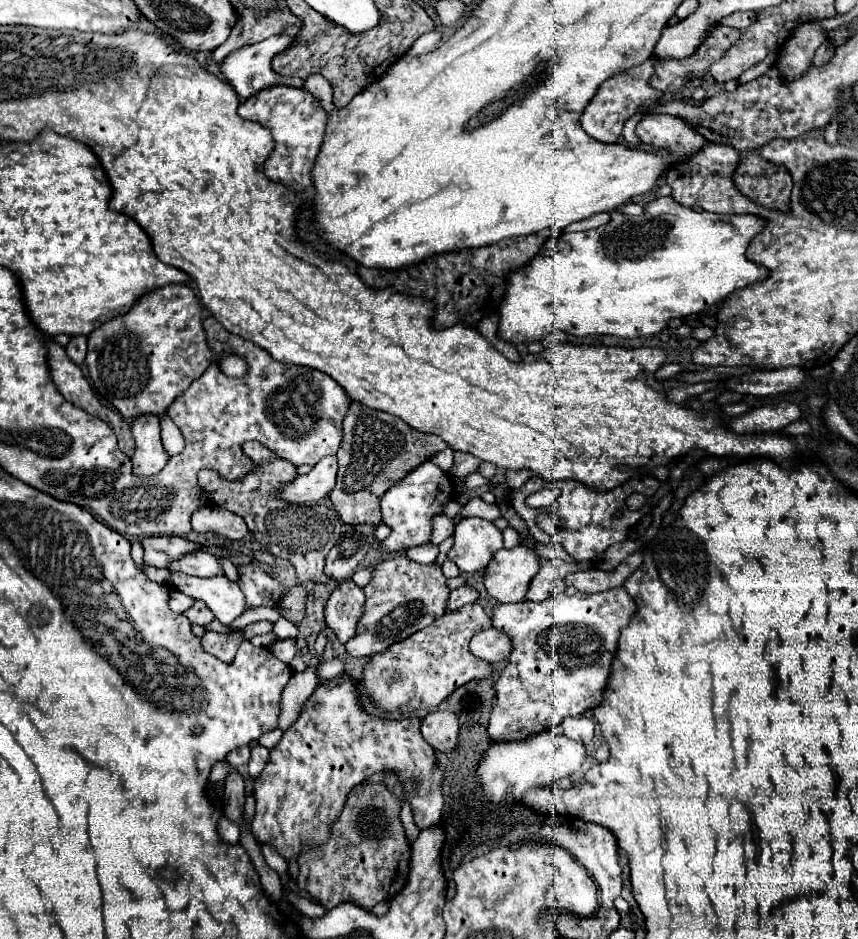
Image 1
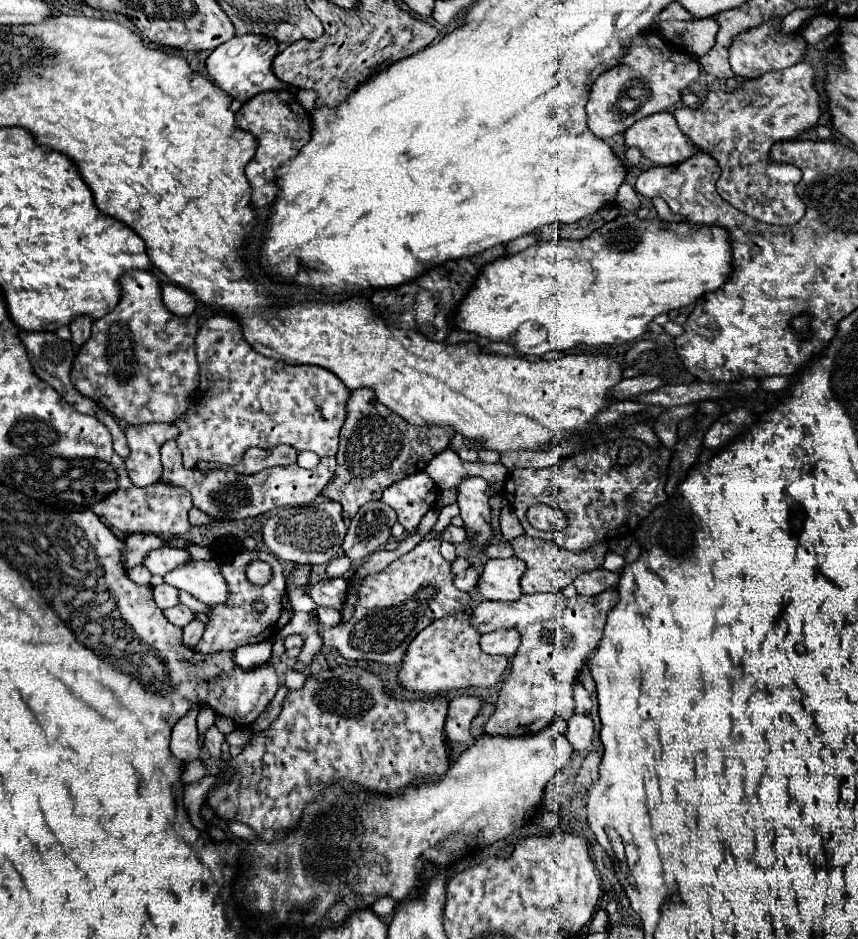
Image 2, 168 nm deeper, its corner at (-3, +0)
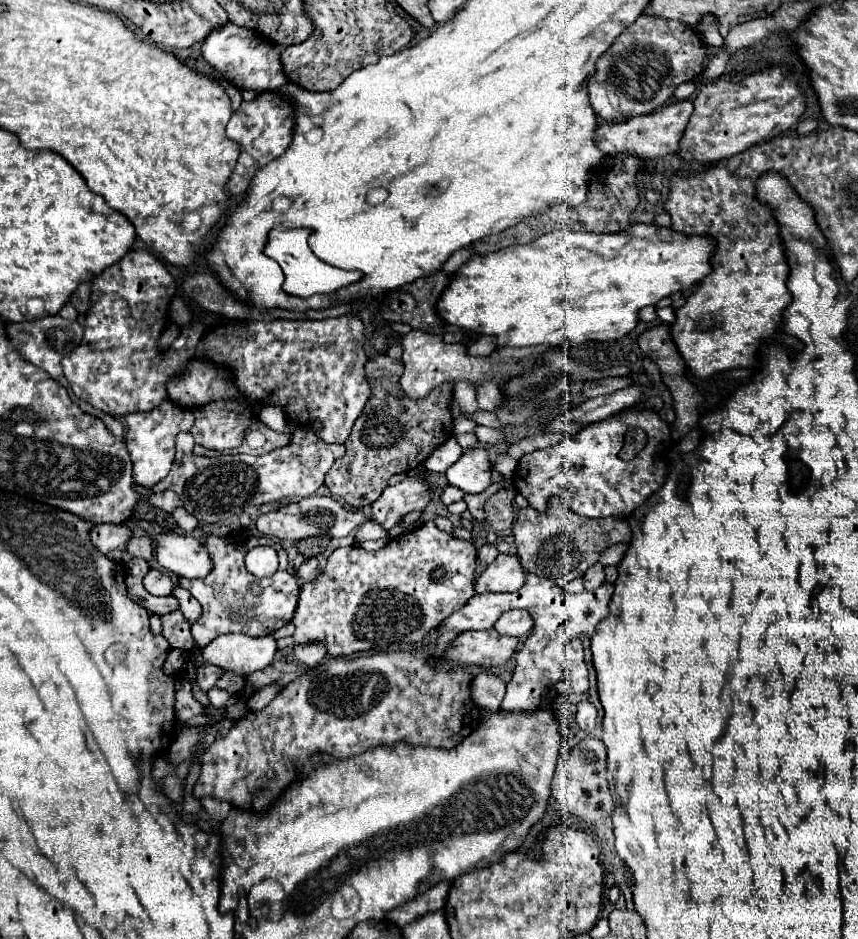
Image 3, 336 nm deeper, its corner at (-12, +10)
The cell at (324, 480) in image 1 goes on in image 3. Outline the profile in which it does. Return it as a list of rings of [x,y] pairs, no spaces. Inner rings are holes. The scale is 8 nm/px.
[[[303,426],[293,432],[291,442],[287,446],[263,456],[227,452],[217,458],[211,458],[193,454],[193,446],[195,442],[189,432],[181,432],[177,436],[177,454],[173,468],[167,478],[153,486],[153,492],[175,490],[177,496],[183,500],[183,508],[193,514],[199,524],[219,522],[221,518],[235,514],[235,508],[245,508],[249,504],[259,506],[291,496],[311,496],[323,486],[325,474],[333,466],[333,462],[345,454],[343,446],[327,444]]]

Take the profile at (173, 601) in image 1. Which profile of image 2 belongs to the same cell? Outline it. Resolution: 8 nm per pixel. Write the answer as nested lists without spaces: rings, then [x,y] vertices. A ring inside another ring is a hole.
[[[168,584],[162,586],[154,586],[154,600],[156,604],[166,610],[166,608],[174,608],[180,604],[180,592]]]

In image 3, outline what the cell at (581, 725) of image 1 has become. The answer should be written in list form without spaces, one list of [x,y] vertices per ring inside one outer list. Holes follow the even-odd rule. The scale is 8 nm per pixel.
[[[583,700],[577,704],[577,724],[583,732],[593,732],[597,724],[597,710],[589,700]]]

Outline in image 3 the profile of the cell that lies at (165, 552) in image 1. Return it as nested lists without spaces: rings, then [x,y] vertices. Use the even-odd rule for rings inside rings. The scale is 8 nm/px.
[[[99,524],[89,532],[93,546],[113,562],[125,562],[125,542],[131,538],[131,530],[123,524]]]

